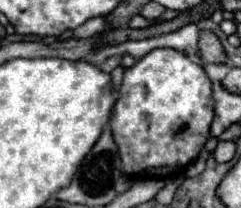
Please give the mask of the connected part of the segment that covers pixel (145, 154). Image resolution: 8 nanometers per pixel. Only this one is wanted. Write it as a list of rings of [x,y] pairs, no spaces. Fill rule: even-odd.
[[[176,49],[150,51],[134,67],[124,71],[124,81],[110,117],[110,131],[120,149],[122,169],[130,175],[164,177],[164,169],[174,171],[188,167],[208,139],[212,117],[212,81],[204,67]],[[160,61],[164,67],[152,71],[144,85],[146,71],[158,67]]]

